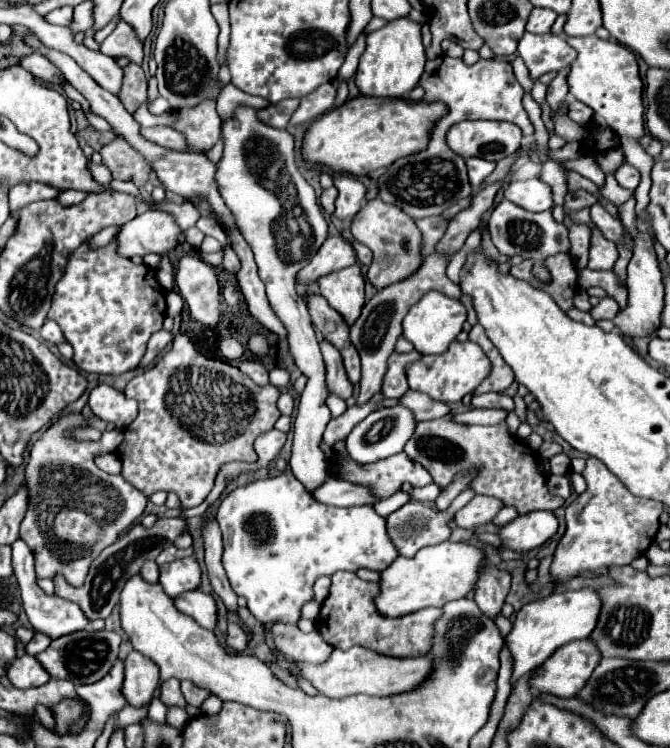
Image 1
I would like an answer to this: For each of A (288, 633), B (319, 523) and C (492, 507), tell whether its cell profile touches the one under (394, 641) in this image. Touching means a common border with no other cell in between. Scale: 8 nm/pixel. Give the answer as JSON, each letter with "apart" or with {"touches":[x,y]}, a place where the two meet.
{"A":{"touches":[324,640]},"B":{"touches":[343,569]},"C":"apart"}

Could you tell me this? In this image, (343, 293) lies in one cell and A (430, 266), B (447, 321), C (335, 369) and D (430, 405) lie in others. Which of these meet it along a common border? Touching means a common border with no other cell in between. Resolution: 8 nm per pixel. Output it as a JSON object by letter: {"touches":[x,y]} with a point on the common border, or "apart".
{"A":{"touches":[358,315]},"B":"apart","C":"apart","D":"apart"}

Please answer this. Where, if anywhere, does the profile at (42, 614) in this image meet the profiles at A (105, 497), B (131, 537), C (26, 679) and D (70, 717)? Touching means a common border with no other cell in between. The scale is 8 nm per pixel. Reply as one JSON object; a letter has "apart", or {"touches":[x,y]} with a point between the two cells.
{"A":{"touches":[32,554]},"B":{"touches":[77,605]},"C":"apart","D":"apart"}

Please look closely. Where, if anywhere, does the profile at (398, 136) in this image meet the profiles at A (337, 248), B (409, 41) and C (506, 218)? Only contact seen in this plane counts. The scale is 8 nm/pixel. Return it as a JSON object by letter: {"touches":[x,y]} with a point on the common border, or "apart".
{"A":"apart","B":{"touches":[383,96]},"C":"apart"}

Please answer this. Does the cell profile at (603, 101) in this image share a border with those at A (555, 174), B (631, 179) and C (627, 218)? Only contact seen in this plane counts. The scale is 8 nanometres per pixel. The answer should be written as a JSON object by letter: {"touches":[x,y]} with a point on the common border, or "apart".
{"A":"apart","B":{"touches":[637,171]},"C":{"touches":[635,206]}}

